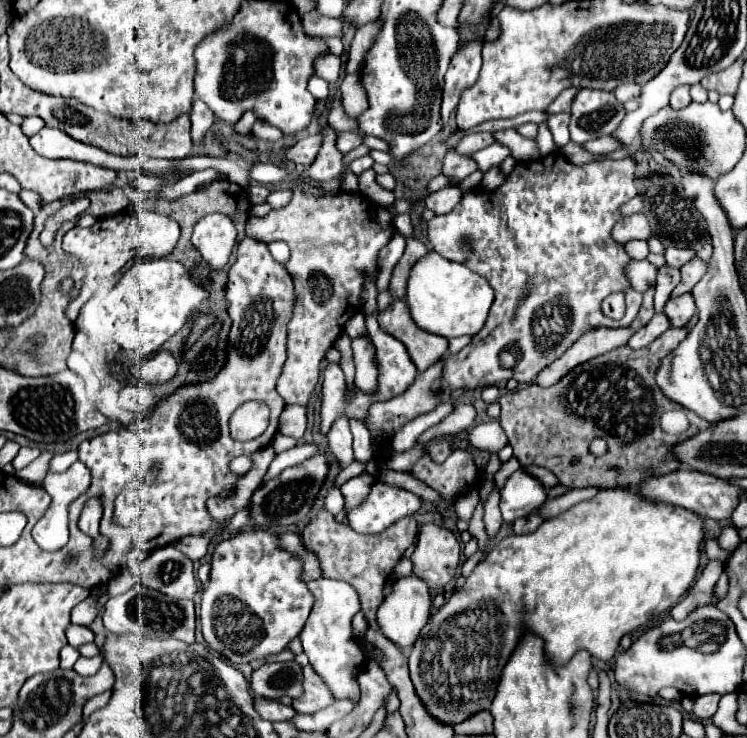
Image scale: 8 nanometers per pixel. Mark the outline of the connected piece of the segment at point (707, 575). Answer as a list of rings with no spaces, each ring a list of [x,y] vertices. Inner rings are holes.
[[[717,559],[710,560],[708,567],[702,571],[700,579],[696,581],[696,585],[692,587],[692,591],[678,603],[672,607],[670,615],[674,619],[686,619],[688,613],[692,613],[696,607],[702,607],[702,605],[714,605],[718,603],[718,597],[714,593],[716,589],[716,583],[723,572],[723,564]]]

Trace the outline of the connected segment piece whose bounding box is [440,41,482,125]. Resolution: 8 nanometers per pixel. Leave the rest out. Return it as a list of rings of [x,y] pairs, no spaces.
[[[478,41],[466,43],[466,45],[452,57],[450,69],[448,69],[446,77],[444,77],[446,83],[444,83],[442,107],[440,107],[442,125],[446,125],[446,123],[450,121],[450,115],[456,111],[462,91],[468,89],[470,85],[474,85],[474,81],[478,79],[480,65],[482,65],[480,49],[482,49],[482,43],[478,43]]]

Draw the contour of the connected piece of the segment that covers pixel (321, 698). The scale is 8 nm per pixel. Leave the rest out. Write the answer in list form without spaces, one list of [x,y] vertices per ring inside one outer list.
[[[306,665],[302,671],[304,671],[304,693],[302,697],[294,699],[292,707],[304,715],[326,709],[334,701],[332,691],[328,689],[326,683],[322,683],[324,679],[314,669],[310,669],[310,665]]]

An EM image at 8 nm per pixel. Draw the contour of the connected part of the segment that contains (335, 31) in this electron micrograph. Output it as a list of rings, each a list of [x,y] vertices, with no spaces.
[[[310,11],[306,15],[302,15],[302,23],[304,29],[310,35],[318,35],[318,37],[338,37],[342,39],[342,21],[340,19],[332,19],[332,17],[322,17],[316,11]]]

